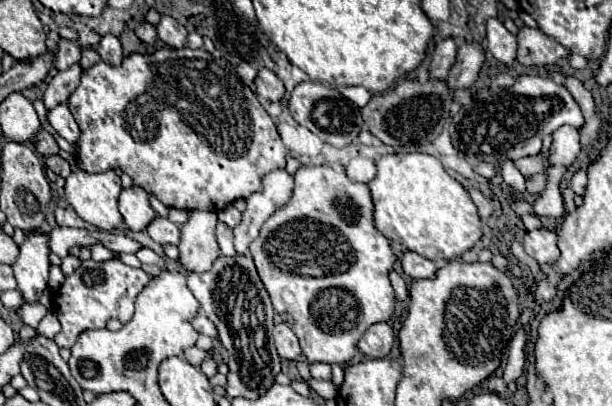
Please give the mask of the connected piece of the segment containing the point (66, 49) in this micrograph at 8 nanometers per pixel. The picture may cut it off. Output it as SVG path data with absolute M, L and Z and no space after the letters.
M61 38L59 40L59 50L55 54L55 68L65 70L71 64L79 62L79 58L81 58L81 48L75 42L69 42L69 40Z

